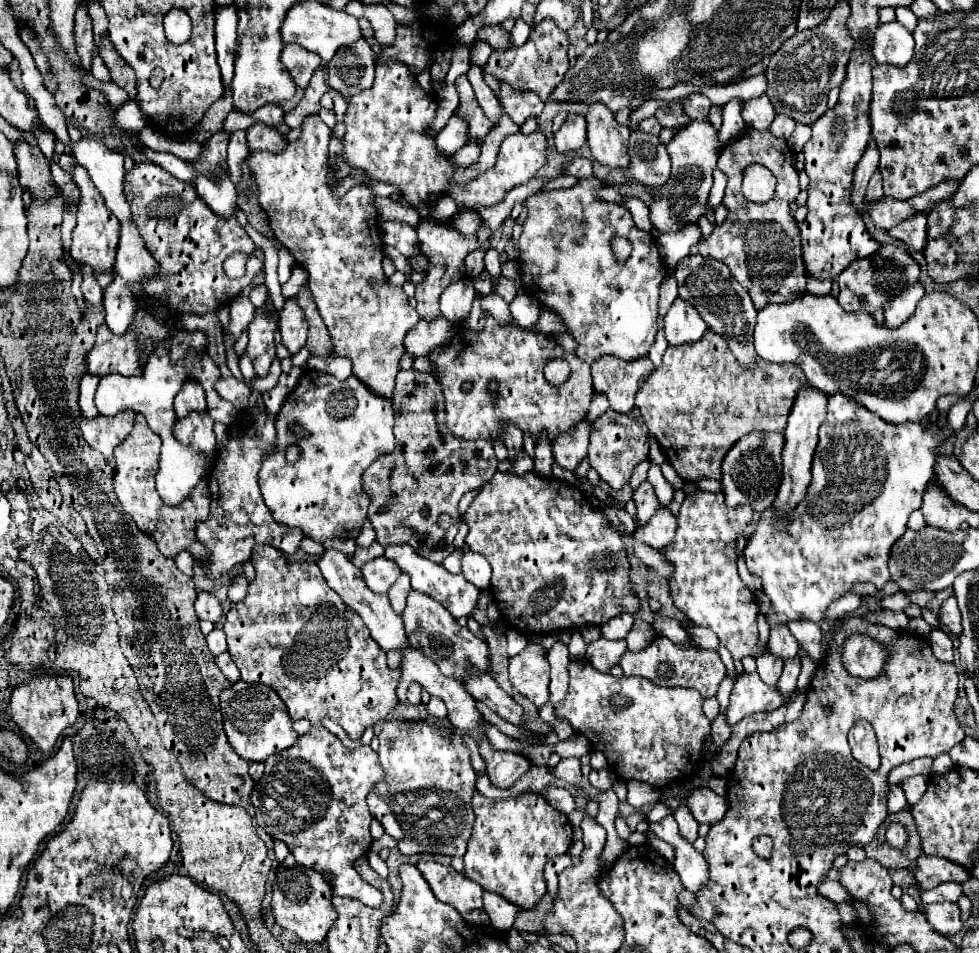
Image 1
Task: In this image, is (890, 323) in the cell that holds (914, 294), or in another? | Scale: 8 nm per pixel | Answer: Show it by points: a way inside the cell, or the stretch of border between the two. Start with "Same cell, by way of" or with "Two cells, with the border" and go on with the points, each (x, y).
Same cell, by way of (900, 309)

